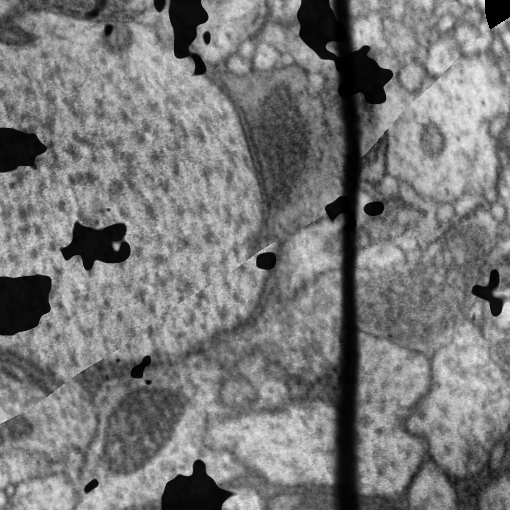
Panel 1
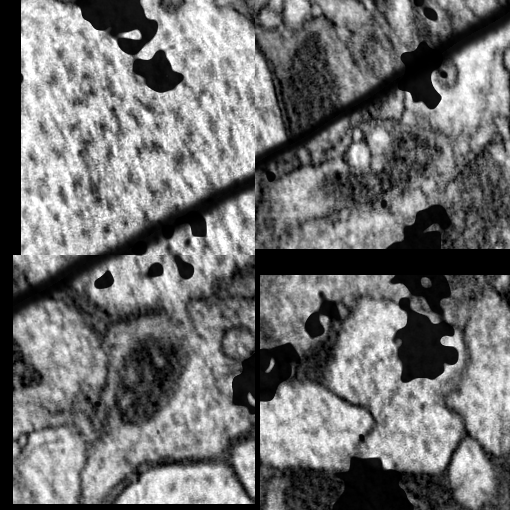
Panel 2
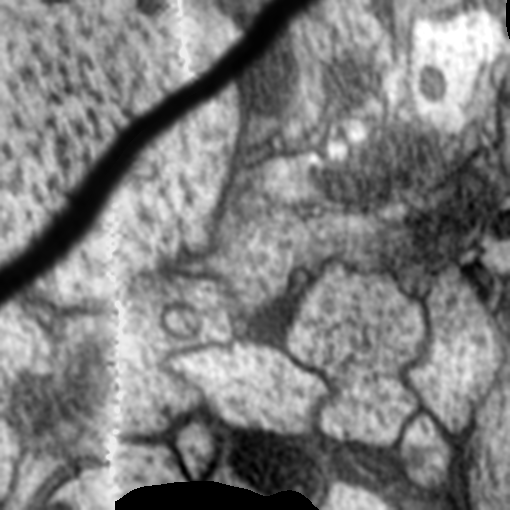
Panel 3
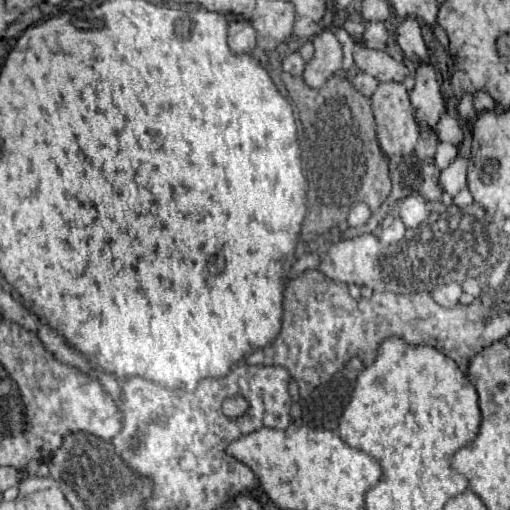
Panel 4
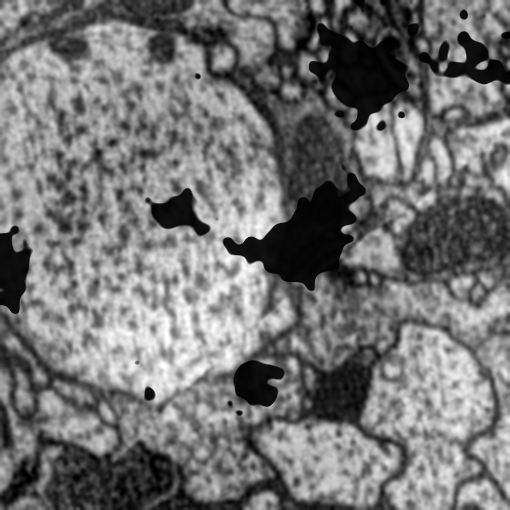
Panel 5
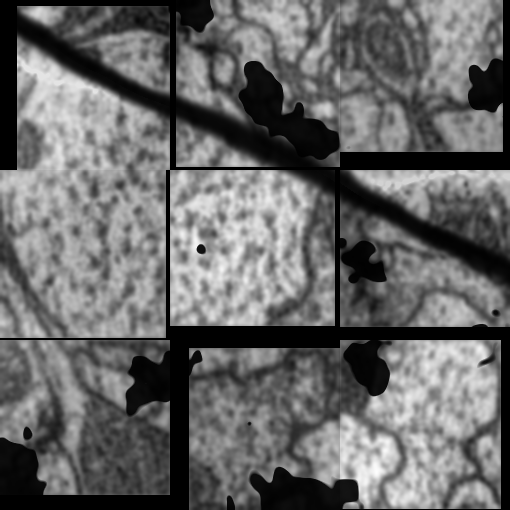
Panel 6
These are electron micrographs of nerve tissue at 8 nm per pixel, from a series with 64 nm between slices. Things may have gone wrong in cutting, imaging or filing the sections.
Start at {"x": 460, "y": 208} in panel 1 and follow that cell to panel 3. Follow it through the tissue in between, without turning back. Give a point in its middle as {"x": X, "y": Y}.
{"x": 470, "y": 144}

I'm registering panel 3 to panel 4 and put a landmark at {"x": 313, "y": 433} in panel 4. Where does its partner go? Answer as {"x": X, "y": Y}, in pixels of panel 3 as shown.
{"x": 262, "y": 350}

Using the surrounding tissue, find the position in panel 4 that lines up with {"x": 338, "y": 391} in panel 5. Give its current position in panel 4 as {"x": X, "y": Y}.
{"x": 325, "y": 401}

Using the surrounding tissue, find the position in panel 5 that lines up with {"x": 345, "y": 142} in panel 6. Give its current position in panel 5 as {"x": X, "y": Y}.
{"x": 363, "y": 142}

